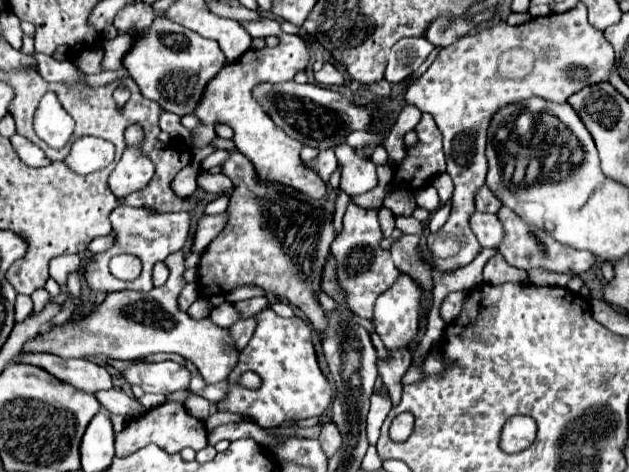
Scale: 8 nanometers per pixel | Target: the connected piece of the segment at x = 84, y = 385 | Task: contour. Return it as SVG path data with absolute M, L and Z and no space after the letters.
M18 354L18 364L30 364L46 370L54 378L72 384L82 392L98 392L112 388L110 374L104 366L98 366L92 360L64 360L54 354Z

